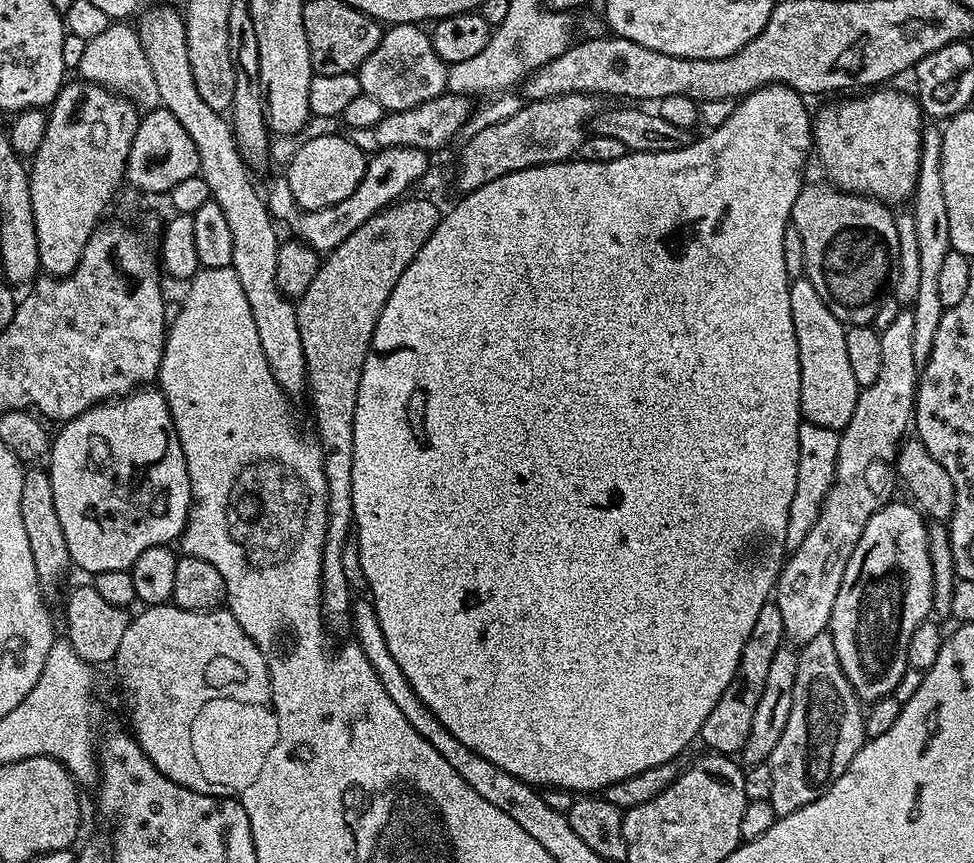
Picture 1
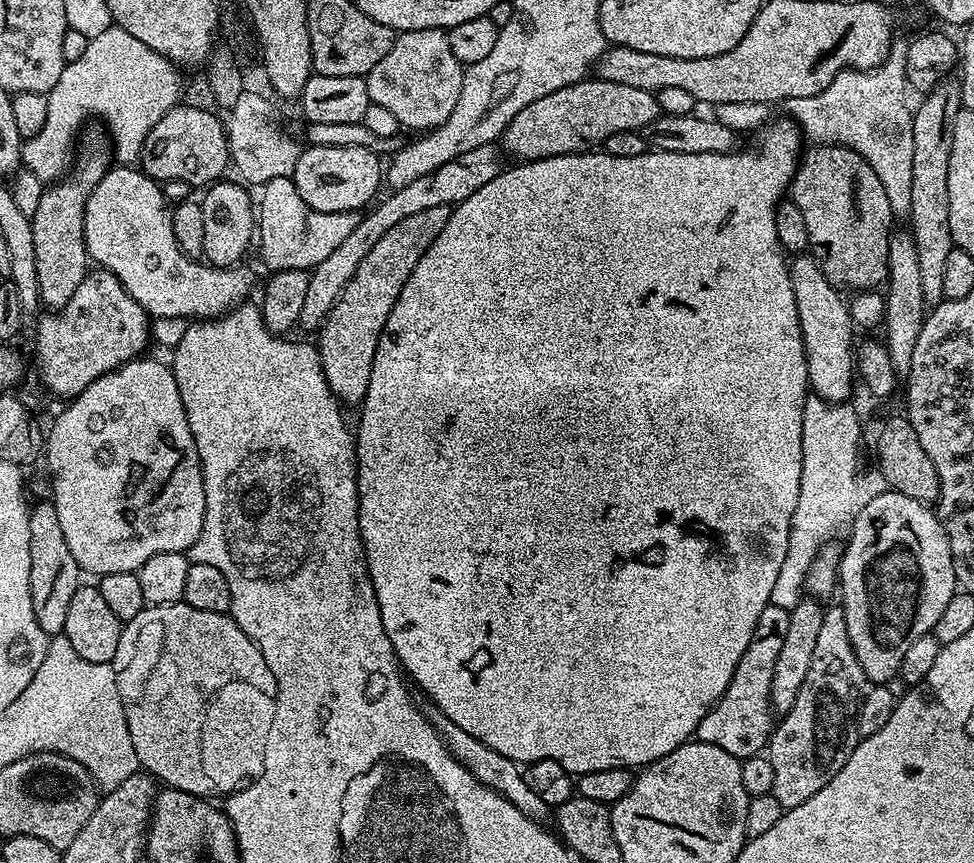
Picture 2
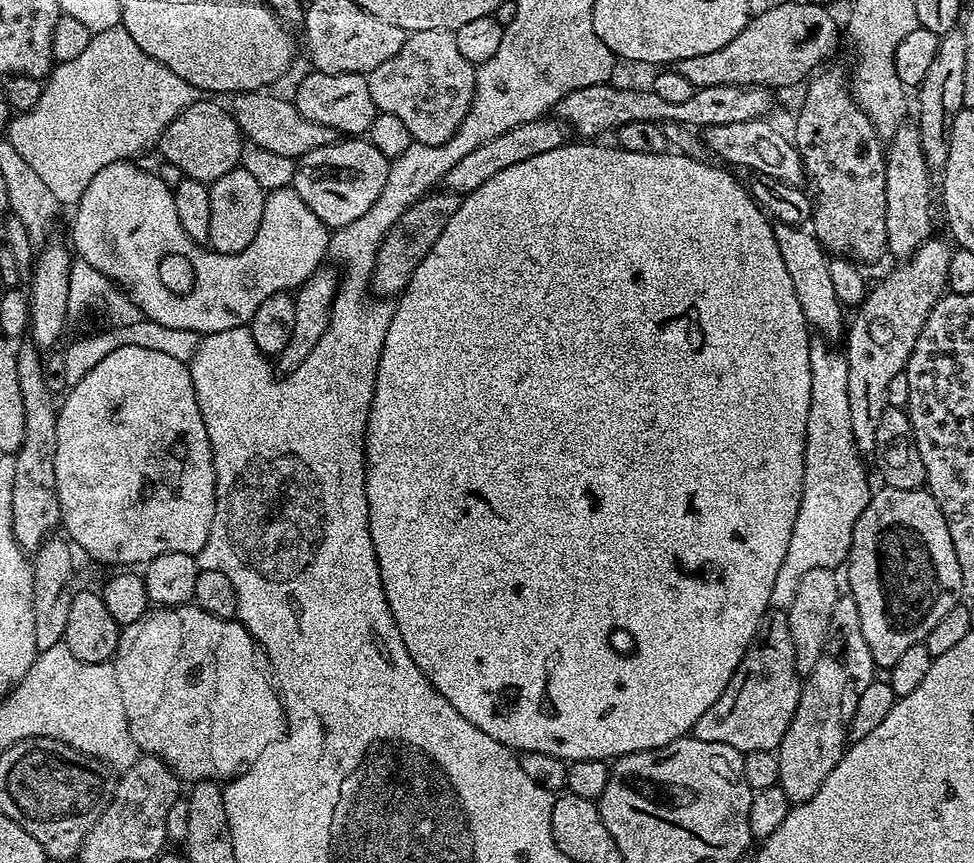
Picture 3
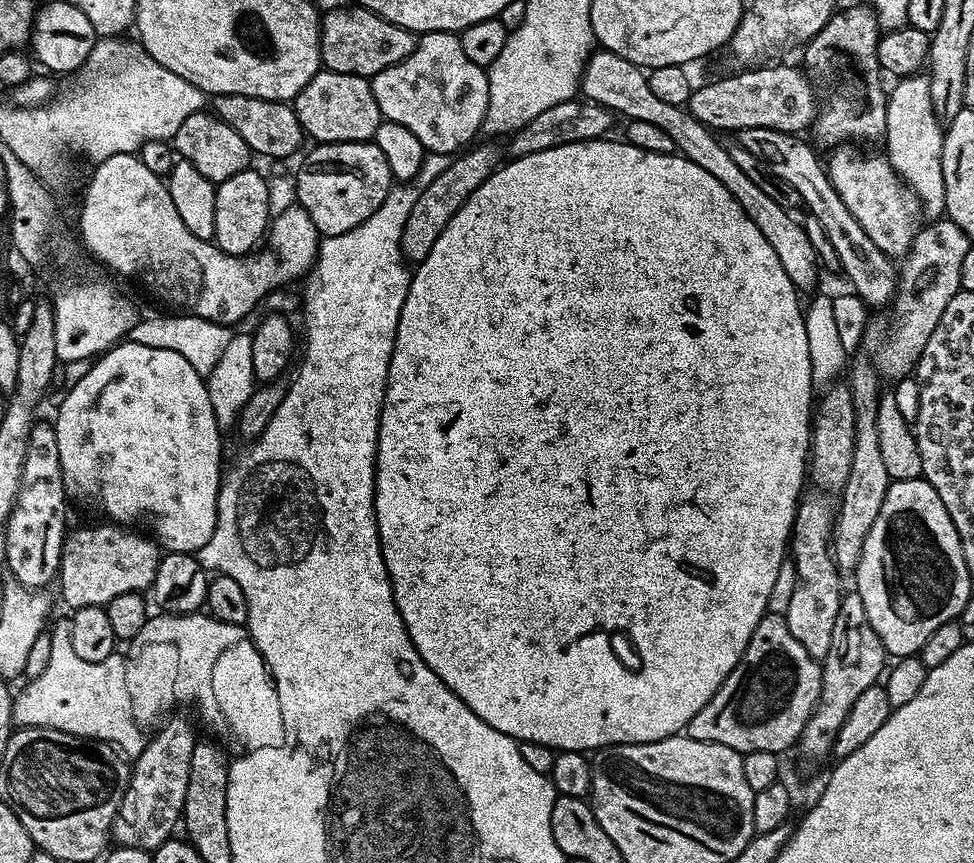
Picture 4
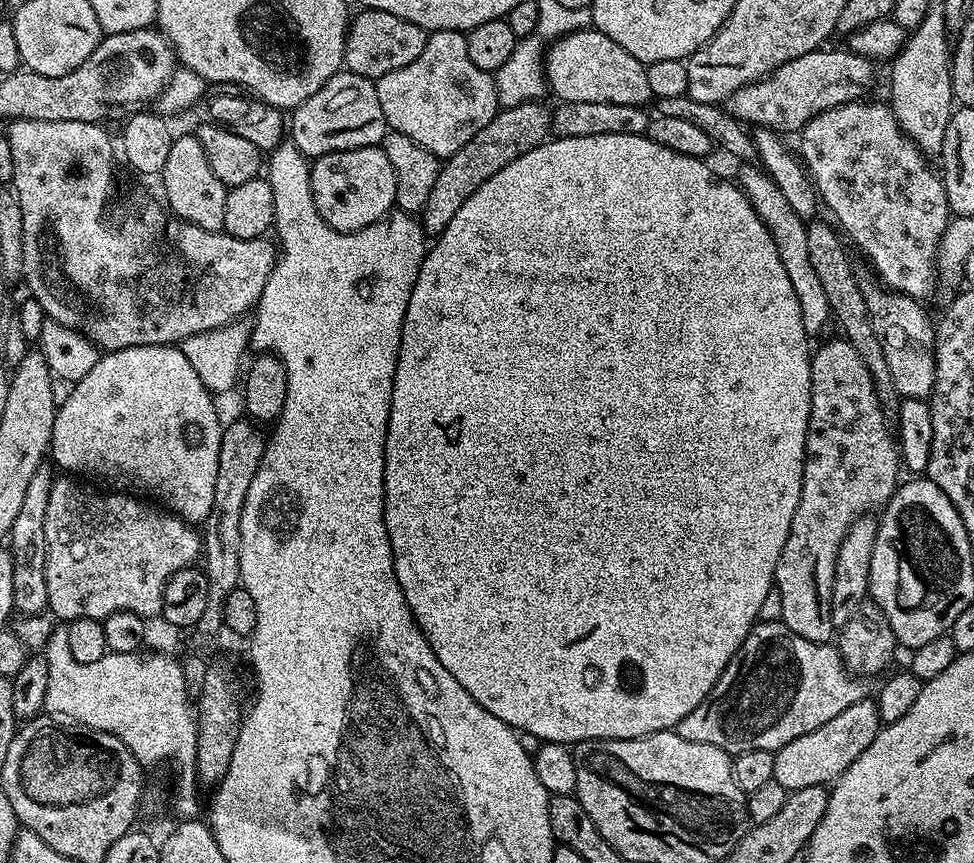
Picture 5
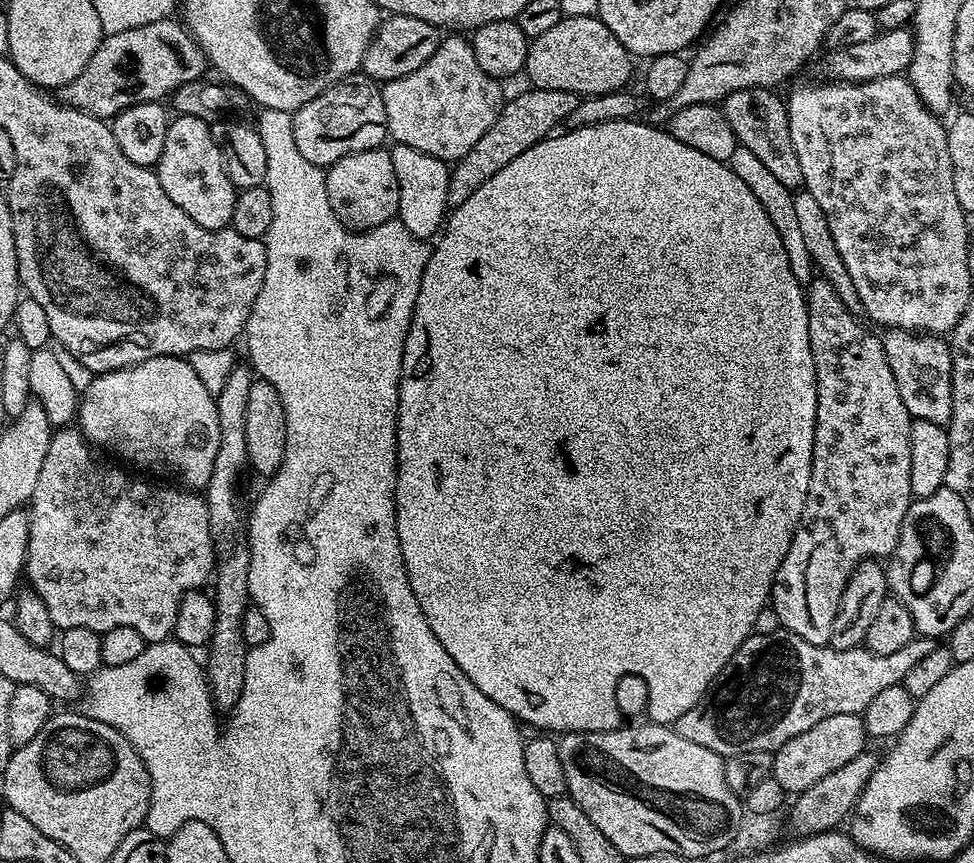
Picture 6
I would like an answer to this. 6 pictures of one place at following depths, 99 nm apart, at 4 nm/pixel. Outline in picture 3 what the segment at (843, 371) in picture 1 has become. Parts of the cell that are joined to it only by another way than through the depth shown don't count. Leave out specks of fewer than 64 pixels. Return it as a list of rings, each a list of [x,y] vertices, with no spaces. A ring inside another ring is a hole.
[[[776,224],[772,233],[778,242],[778,254],[782,254],[782,262],[786,262],[786,274],[790,274],[790,282],[794,282],[794,294],[798,298],[798,306],[802,306],[804,319],[821,337],[834,342],[842,336],[846,328],[845,309],[838,295],[834,294],[833,280],[829,273],[829,253],[807,227],[786,226]]]

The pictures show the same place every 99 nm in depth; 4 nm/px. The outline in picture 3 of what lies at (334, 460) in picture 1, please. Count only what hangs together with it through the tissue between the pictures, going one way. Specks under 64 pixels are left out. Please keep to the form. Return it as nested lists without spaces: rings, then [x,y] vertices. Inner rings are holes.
[[[429,191],[428,195],[423,196],[418,203],[412,204],[410,210],[402,213],[398,222],[394,222],[394,226],[390,226],[386,238],[380,243],[376,265],[372,271],[370,288],[375,295],[392,298],[403,292],[410,278],[414,278],[414,270],[418,270],[418,262],[422,262],[422,258],[430,254],[430,246],[438,242],[438,234],[442,234],[442,230],[446,230],[446,222],[454,218],[454,210],[458,210],[460,201],[461,197],[455,192]]]

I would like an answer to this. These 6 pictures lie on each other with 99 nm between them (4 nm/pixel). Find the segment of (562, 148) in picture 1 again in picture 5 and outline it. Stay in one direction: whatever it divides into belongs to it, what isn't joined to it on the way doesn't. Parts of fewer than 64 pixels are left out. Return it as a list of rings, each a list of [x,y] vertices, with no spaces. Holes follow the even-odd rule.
[[[847,50],[824,51],[802,54],[802,58],[794,58],[778,66],[758,82],[742,86],[742,90],[734,90],[726,102],[728,113],[745,126],[773,128],[781,134],[796,134],[806,126],[806,122],[810,122],[810,118],[867,97],[867,92],[876,80],[877,65],[862,54]]]

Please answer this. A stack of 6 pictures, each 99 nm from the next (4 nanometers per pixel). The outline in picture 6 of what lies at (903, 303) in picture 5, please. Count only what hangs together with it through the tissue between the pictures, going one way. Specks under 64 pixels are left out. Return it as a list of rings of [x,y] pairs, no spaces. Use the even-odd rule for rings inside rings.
[[[899,330],[885,331],[882,339],[884,349],[886,350],[886,362],[890,362],[890,370],[894,370],[894,382],[898,382],[898,394],[902,394],[902,403],[906,406],[909,414],[912,415],[912,419],[947,425],[948,420],[952,417],[952,353],[950,351],[949,341],[936,334],[909,334]]]

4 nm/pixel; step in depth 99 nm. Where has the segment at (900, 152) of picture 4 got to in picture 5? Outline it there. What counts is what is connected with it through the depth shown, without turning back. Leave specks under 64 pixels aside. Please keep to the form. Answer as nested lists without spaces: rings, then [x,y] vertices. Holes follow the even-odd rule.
[[[940,6],[929,7],[917,28],[907,33],[904,49],[891,61],[892,67],[892,100],[890,107],[894,118],[900,123],[900,129],[919,146],[921,152],[929,158],[940,156],[946,138],[946,126],[954,111],[952,95],[952,57],[950,53],[950,29],[944,21],[944,9]]]

